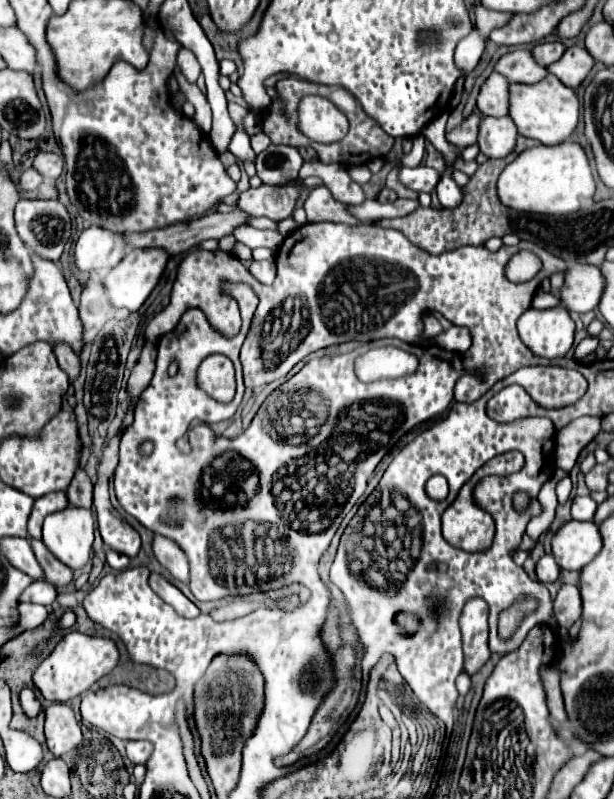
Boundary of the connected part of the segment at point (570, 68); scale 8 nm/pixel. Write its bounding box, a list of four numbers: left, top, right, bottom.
[547,45,595,89]

